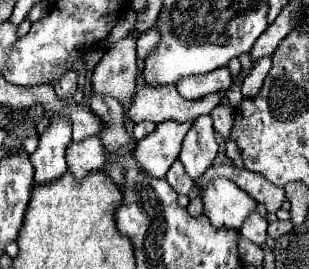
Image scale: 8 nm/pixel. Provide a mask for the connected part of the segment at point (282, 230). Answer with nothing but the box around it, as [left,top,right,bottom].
[269,219,293,239]

